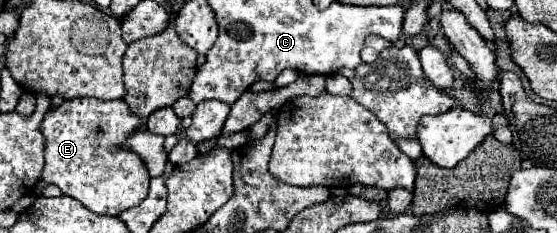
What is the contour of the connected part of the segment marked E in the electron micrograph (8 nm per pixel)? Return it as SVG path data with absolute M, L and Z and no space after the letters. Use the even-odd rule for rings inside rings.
M72 98L56 108L48 108L40 130L44 134L44 170L36 194L48 184L56 184L62 194L76 198L94 214L118 216L120 212L140 204L148 196L150 176L132 150L126 150L126 140L140 126L140 118L132 114L124 100L98 100L98 98Z

